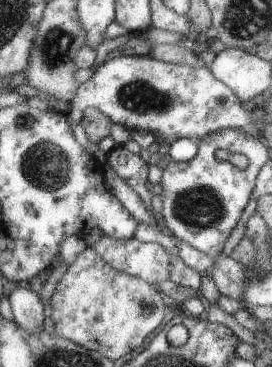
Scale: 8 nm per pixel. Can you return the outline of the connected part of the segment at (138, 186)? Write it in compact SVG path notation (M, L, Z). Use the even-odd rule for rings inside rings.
M122 145L115 146L107 153L106 165L110 166L121 180L124 180L138 197L147 199L149 196L145 189L148 165L138 155L131 154Z

